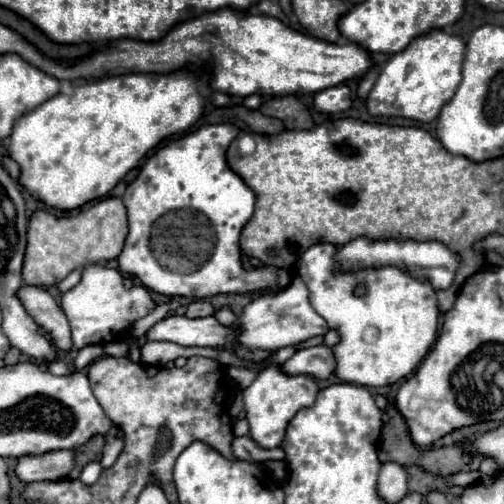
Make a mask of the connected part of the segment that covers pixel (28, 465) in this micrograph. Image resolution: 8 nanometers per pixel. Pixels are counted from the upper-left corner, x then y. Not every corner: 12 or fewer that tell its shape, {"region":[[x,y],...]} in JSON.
{"region":[[73,451],[17,459],[23,483],[59,481],[73,467]]}

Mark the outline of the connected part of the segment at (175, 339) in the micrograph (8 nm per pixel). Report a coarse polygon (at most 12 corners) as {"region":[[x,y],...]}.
{"region":[[167,315],[145,335],[197,347],[235,347],[215,317]]}

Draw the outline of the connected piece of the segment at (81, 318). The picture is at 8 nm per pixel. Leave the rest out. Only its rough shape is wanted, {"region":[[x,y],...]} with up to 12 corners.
{"region":[[105,265],[63,293],[77,349],[107,345],[155,309]]}

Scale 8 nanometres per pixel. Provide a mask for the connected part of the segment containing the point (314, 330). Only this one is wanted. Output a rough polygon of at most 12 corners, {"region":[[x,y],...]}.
{"region":[[299,277],[237,317],[239,347],[277,351],[327,323]]}

